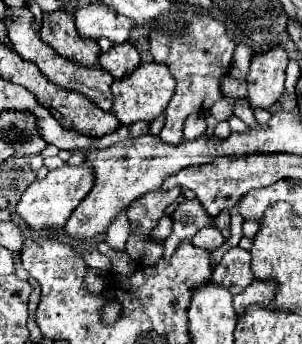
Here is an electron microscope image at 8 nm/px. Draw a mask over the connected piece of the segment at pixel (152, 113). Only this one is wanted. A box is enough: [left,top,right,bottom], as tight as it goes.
[112,62,174,124]

